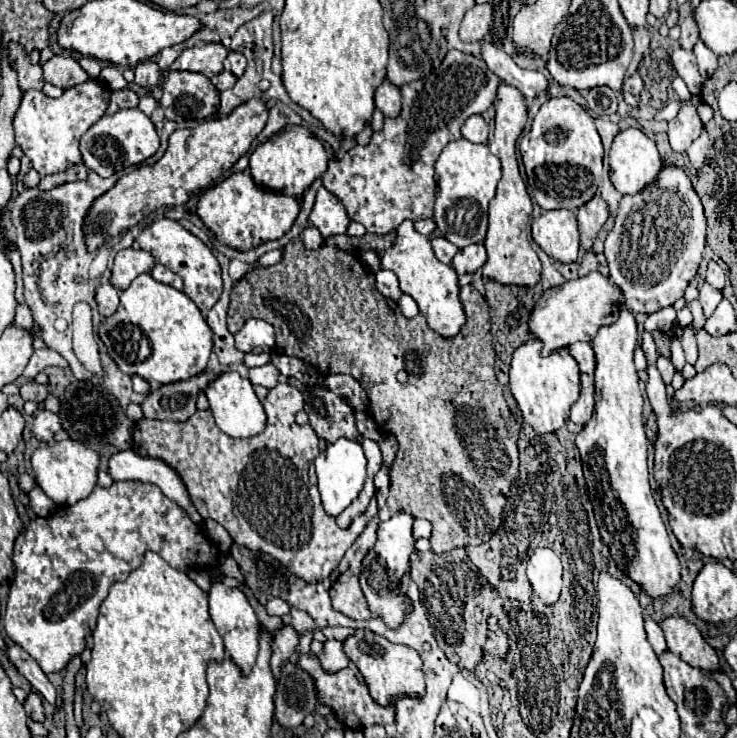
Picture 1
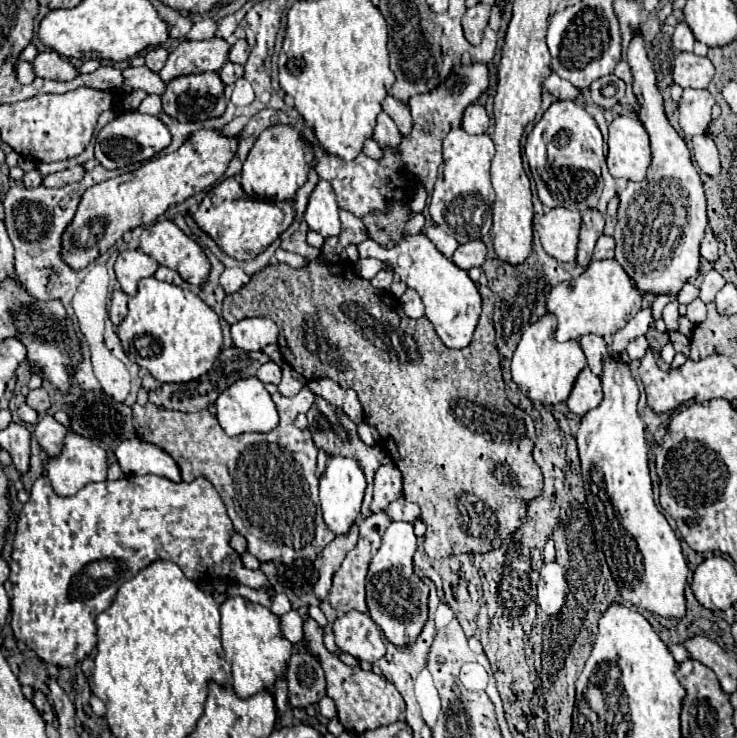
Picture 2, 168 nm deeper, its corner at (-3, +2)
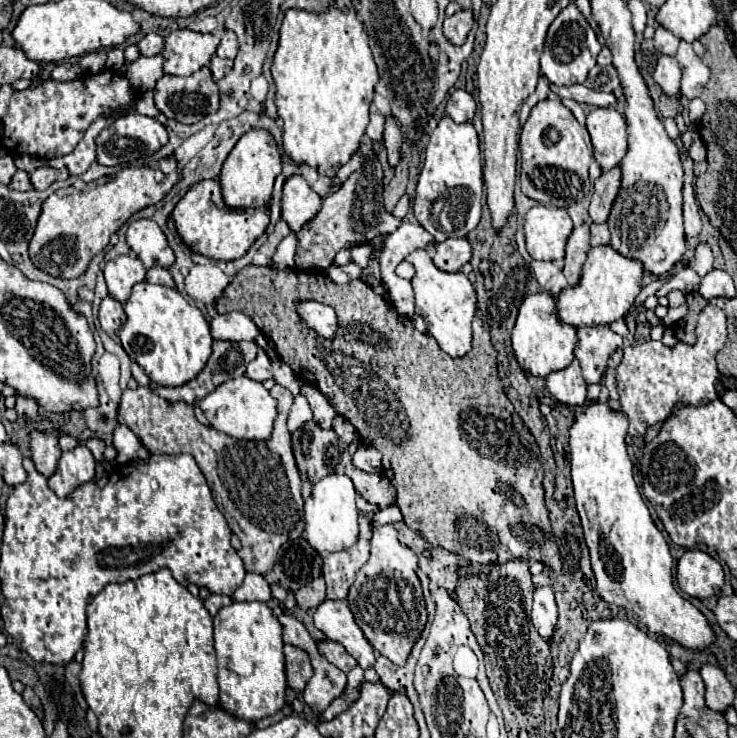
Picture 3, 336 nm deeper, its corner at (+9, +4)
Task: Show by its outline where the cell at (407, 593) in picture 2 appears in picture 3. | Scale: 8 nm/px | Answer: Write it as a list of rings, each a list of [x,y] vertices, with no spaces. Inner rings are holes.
[[[392,524],[374,528],[370,542],[370,558],[360,568],[348,594],[350,610],[368,642],[394,664],[404,664],[428,618],[420,580],[414,572],[418,558],[408,546],[398,540],[398,530]]]

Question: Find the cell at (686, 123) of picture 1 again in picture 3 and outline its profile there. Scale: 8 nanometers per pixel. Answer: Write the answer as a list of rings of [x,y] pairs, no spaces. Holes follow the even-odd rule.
[[[681,41],[680,48],[676,58],[680,60],[684,74],[682,74],[682,86],[680,86],[680,94],[682,98],[694,100],[702,94],[704,84],[710,78],[710,70],[704,66],[704,62],[694,54],[691,43]]]

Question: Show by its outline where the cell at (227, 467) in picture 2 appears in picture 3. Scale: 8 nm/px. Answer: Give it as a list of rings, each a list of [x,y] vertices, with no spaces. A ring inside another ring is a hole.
[[[274,384],[270,394],[276,398],[278,416],[268,440],[232,440],[228,434],[216,432],[196,420],[194,408],[188,404],[168,404],[152,396],[150,388],[124,390],[118,422],[126,424],[150,450],[158,456],[190,454],[200,466],[212,490],[216,506],[222,510],[230,530],[240,538],[242,548],[238,556],[244,560],[248,572],[266,574],[272,570],[278,550],[288,540],[300,538],[304,532],[304,500],[300,494],[300,470],[292,454],[292,440],[286,428],[286,416],[294,404],[288,388]],[[220,494],[220,500],[218,500]]]

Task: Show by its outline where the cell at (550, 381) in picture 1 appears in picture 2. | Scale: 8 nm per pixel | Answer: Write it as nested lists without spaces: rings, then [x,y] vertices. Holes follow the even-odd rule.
[[[544,314],[540,316],[524,334],[512,358],[512,380],[518,388],[532,400],[546,406],[558,404],[568,398],[576,376],[582,368],[586,368],[586,358],[578,340],[558,342],[556,336],[556,316]]]

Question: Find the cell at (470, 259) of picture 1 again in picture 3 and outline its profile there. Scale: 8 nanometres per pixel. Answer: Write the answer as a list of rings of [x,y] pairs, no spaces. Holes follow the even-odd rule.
[[[448,238],[436,246],[434,264],[444,272],[458,272],[472,258],[472,248],[466,238]]]

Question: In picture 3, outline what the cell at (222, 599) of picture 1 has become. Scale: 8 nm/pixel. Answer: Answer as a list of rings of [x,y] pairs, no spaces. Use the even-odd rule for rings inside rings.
[[[232,602],[214,616],[214,650],[218,660],[220,704],[230,714],[256,722],[284,706],[286,674],[282,626],[264,602]]]

